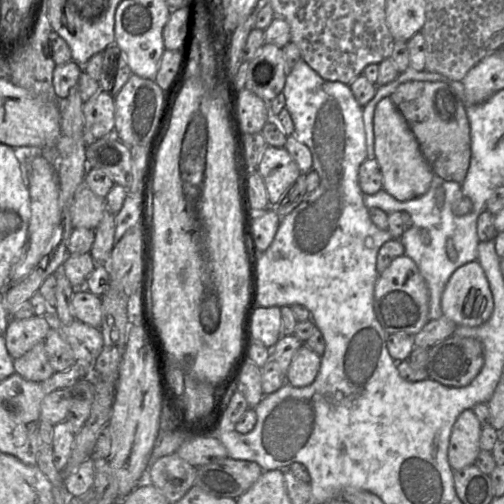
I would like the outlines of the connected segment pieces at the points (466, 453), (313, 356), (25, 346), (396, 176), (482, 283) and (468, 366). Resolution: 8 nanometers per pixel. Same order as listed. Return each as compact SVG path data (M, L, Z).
M465 409L457 417L448 448L448 461L454 471L474 464L481 451L481 429L481 424L472 409Z
M303 344L292 358L286 373L286 382L294 387L311 384L319 371L321 356Z
M49 315L28 319L11 318L4 334L5 344L13 360L23 356L39 342L43 342L52 327Z
M390 97L383 98L376 105L373 129L374 158L382 173L383 189L398 201L408 201L424 195L430 188L434 173L409 125Z
M478 261L459 267L448 280L441 297L443 316L457 326L480 326L491 317L494 300Z
M450 336L428 349L429 378L448 387L472 382L484 364L483 344L473 338Z

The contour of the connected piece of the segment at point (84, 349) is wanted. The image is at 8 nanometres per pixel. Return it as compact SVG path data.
M74 320L68 325L59 325L60 332L71 346L76 360L93 364L103 348L103 337L98 327Z

